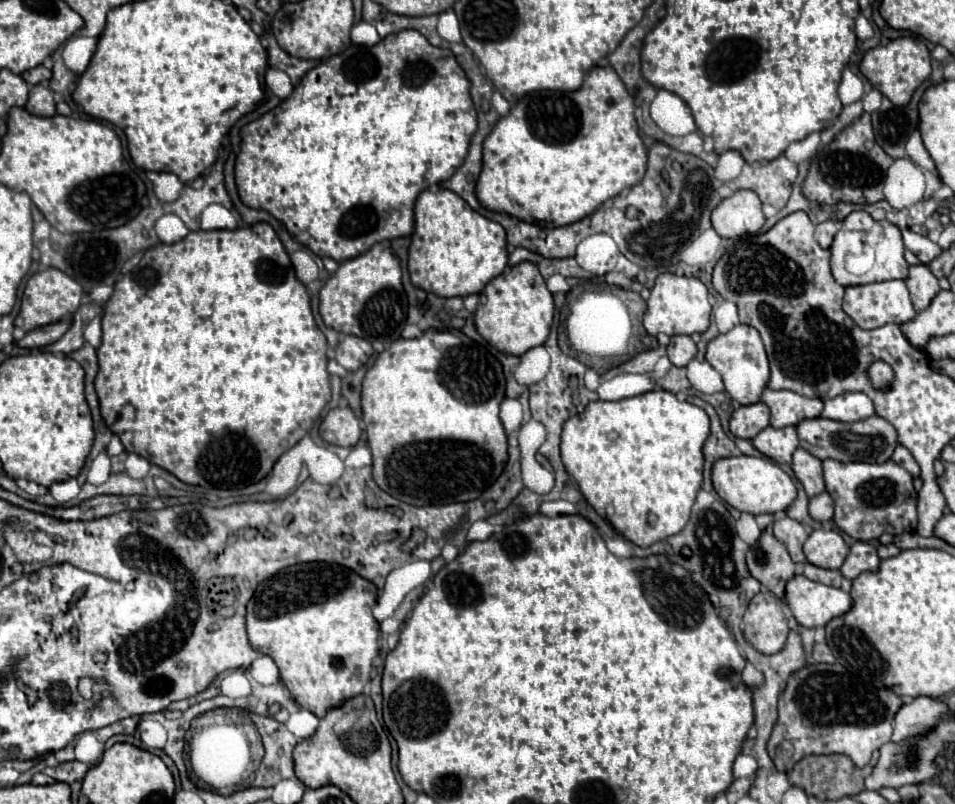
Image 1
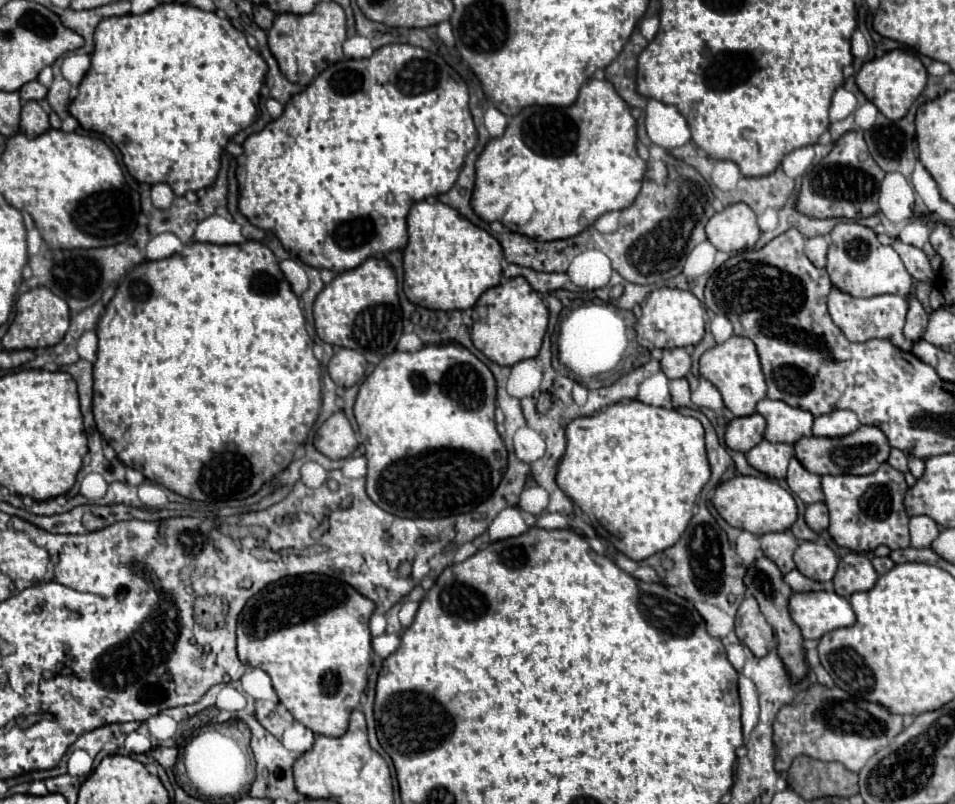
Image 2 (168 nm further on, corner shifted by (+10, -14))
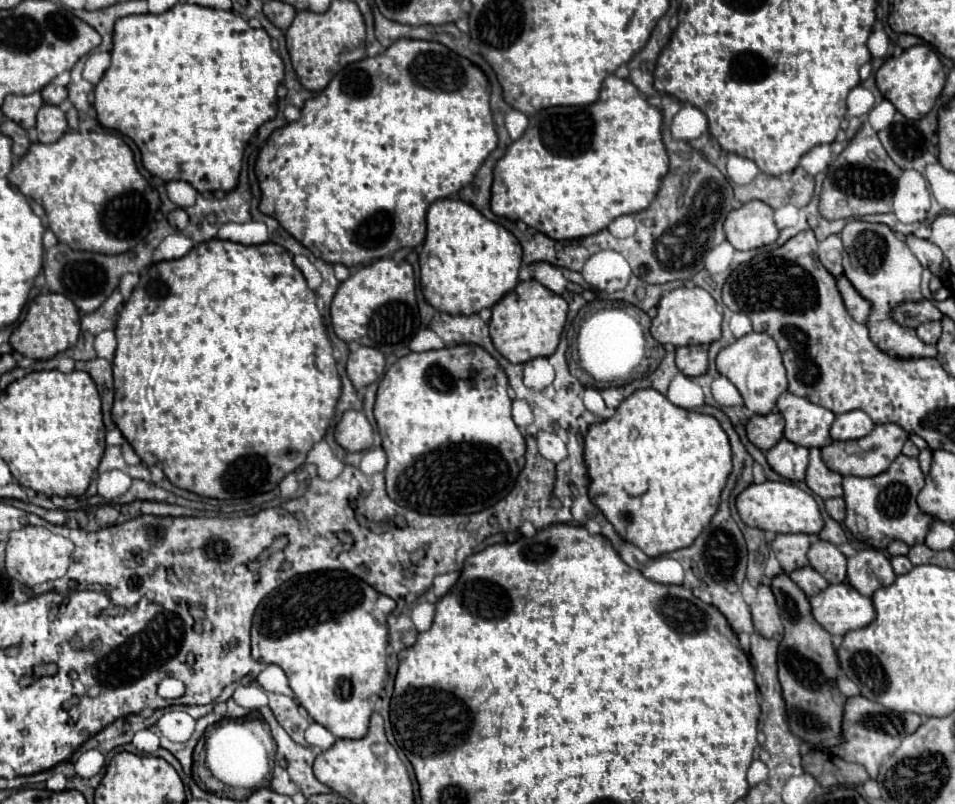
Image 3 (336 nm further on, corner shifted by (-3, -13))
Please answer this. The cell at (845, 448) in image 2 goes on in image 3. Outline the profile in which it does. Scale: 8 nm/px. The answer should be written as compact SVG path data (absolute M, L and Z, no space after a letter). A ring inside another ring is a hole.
M895 423L875 425L875 429L857 441L833 441L831 445L821 447L821 457L825 465L831 471L837 471L841 475L855 475L855 477L875 477L889 469L889 465L895 461L895 457L901 455L903 443L909 439L909 435Z

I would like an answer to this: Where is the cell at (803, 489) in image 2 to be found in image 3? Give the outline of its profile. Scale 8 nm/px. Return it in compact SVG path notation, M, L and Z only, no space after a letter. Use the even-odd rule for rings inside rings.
M819 449L809 451L809 467L807 467L805 483L815 495L819 495L821 499L841 497L843 495L841 479L843 477L839 473L825 467L825 463L821 461L821 451Z

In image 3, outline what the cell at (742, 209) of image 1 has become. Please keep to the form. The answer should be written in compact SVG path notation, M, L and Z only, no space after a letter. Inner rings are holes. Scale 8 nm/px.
M749 201L739 209L733 209L727 215L723 229L727 241L739 251L769 245L779 235L779 229L773 223L773 209L763 201Z

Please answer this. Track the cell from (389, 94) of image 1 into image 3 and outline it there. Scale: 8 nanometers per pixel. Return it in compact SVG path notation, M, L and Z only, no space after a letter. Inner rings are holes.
M399 39L395 41L387 51L383 51L377 57L365 57L361 61L355 61L347 65L343 71L339 71L327 89L317 93L315 97L307 99L301 117L293 123L287 123L281 129L275 129L265 147L261 149L257 163L255 163L255 175L261 187L261 203L259 211L277 219L279 225L289 231L303 247L307 247L315 257L323 259L325 263L341 263L345 267L357 267L367 265L375 259L389 257L397 249L403 247L417 247L425 241L425 213L427 207L443 197L451 197L459 193L465 185L469 185L479 169L479 165L485 161L485 157L497 147L497 133L493 129L491 109L489 109L489 83L483 71L477 65L471 65L469 59L455 55L445 45L435 41L413 41L413 39Z

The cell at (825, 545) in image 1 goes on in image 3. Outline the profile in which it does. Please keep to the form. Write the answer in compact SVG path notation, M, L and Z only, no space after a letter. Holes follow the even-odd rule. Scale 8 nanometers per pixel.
M817 541L811 545L809 565L829 583L843 583L847 579L847 559L829 541Z

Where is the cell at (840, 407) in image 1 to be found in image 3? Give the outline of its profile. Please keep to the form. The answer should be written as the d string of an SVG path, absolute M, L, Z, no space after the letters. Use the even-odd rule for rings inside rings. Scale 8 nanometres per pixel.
M847 411L835 417L831 425L831 437L839 441L849 441L849 439L861 439L867 433L871 433L873 421L867 417L863 411Z

